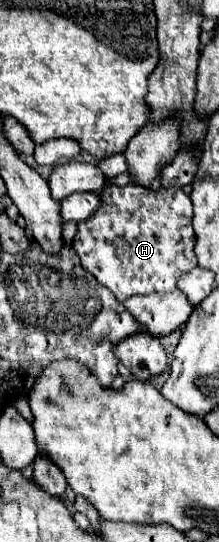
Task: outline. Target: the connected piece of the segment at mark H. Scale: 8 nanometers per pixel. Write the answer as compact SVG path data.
M127 184L123 188L109 186L100 194L103 208L99 208L99 212L91 216L91 220L79 222L79 232L71 244L77 256L81 258L81 266L87 272L91 272L99 284L107 286L121 302L125 302L129 296L135 294L175 290L175 282L179 280L179 276L197 266L197 258L193 252L195 230L193 230L191 198L181 188L153 192L137 184Z

